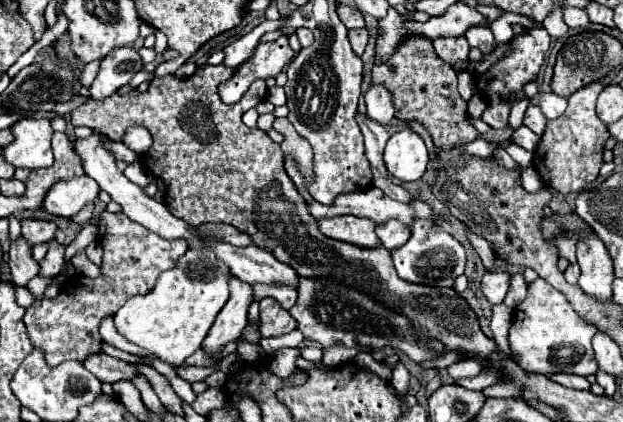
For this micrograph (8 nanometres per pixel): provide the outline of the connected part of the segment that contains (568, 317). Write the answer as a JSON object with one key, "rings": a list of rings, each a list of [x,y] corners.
{"rings":[[[538,278],[528,286],[528,296],[514,310],[514,322],[510,328],[508,342],[512,352],[518,354],[518,366],[526,372],[564,372],[590,376],[598,370],[598,362],[594,360],[592,350],[592,336],[596,332],[598,328],[578,316],[562,292],[558,292],[546,280]]]}

